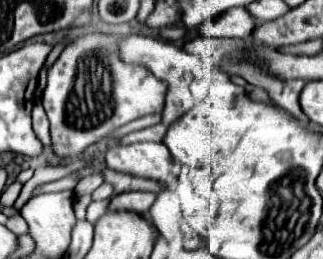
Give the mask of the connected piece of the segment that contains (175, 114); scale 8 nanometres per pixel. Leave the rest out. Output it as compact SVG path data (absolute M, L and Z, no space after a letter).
M130 34L126 40L122 40L120 42L120 54L128 62L138 62L142 66L148 66L154 76L158 76L160 80L164 80L168 84L166 104L162 110L162 124L166 124L166 126L174 124L182 114L186 114L196 104L194 96L190 92L190 82L194 80L194 72L200 70L202 60L198 56L176 48L172 42L148 38L148 36L140 36L140 34Z

